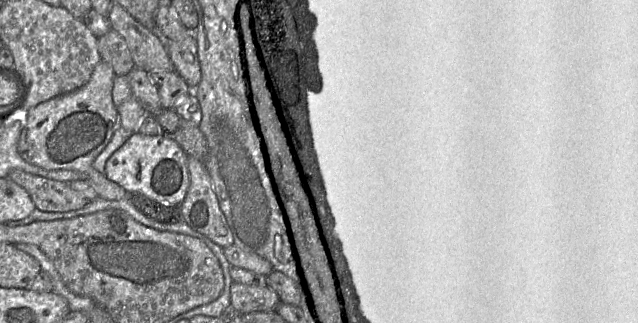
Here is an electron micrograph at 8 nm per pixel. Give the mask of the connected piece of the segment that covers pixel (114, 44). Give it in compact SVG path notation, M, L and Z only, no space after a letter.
M116 30L98 37L97 46L102 61L112 66L115 75L126 75L135 67L125 39Z

